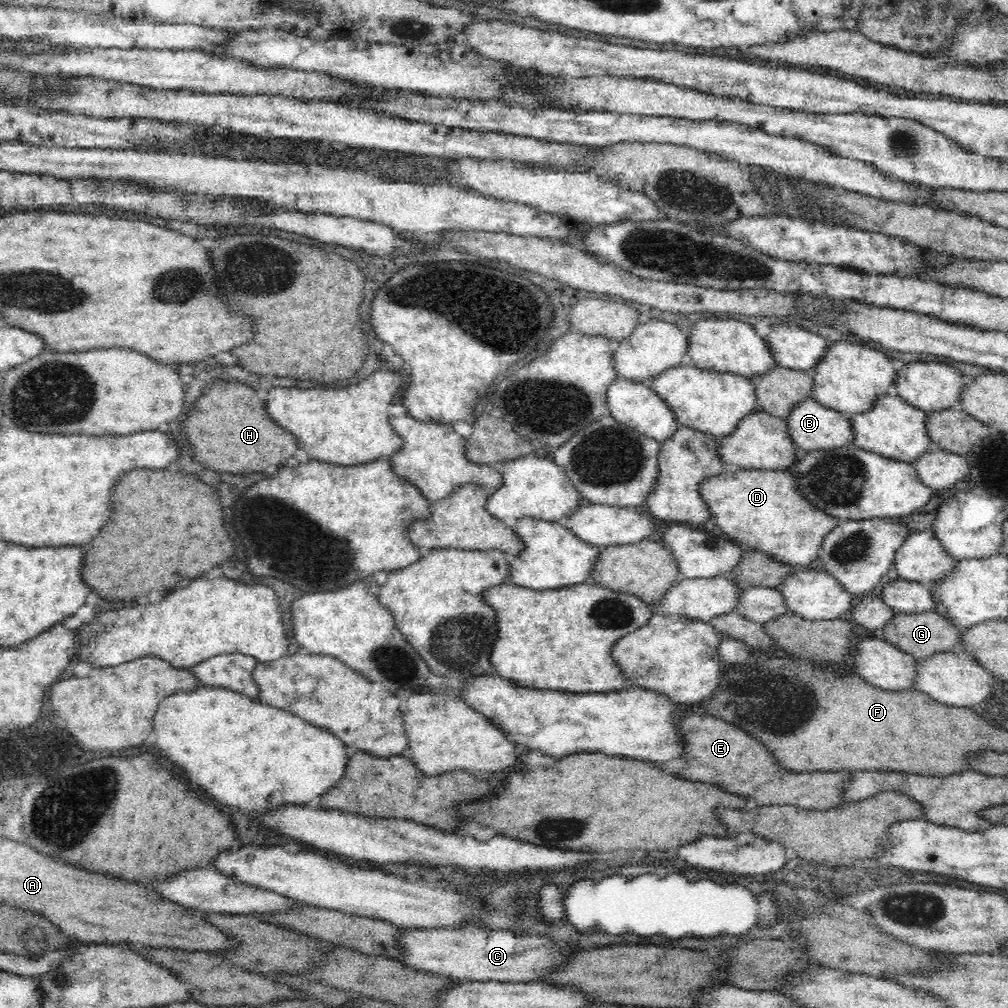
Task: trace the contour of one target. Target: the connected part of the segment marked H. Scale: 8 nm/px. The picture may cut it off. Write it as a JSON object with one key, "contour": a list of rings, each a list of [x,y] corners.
{"contour":[[[216,382],[206,388],[184,422],[182,432],[194,460],[222,472],[258,472],[270,464],[282,464],[282,458],[292,458],[298,450],[296,438],[280,430],[264,414],[264,402],[256,398],[256,392],[236,382]]]}

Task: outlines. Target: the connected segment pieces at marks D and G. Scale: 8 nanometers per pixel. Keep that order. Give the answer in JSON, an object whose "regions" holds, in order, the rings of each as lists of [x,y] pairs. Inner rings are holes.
{"regions":[[[[727,468],[700,482],[698,491],[709,515],[716,518],[714,528],[722,528],[734,542],[766,552],[779,563],[804,568],[818,558],[820,542],[824,534],[836,526],[836,520],[800,498],[790,472],[792,470]]],[[[926,610],[922,613],[898,613],[892,616],[884,624],[879,635],[901,651],[913,655],[919,661],[921,658],[941,651],[950,652],[959,649],[958,638],[960,638],[961,632],[959,627],[954,626],[946,617],[940,616],[935,610]]]]}

